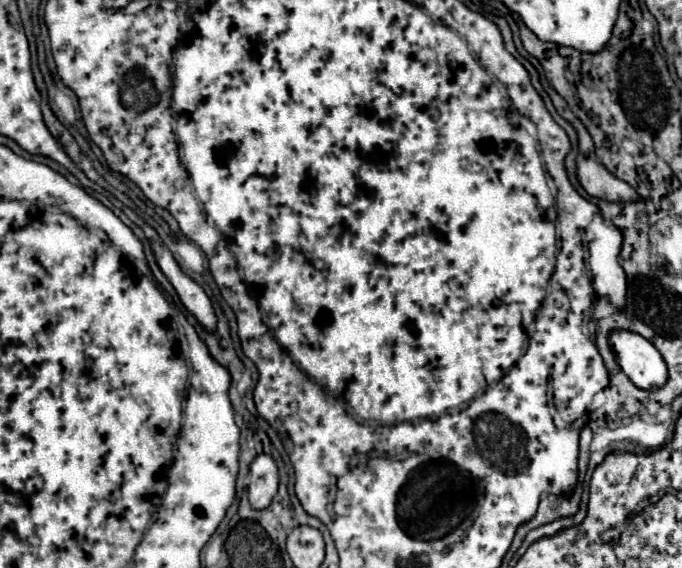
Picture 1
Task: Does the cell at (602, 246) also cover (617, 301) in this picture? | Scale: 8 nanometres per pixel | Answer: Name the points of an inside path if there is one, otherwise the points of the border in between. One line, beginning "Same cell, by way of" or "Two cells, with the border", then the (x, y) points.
Same cell, by way of (608, 274)

